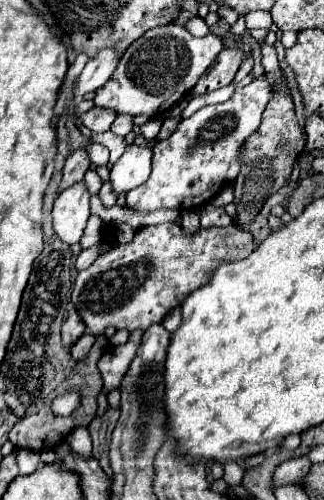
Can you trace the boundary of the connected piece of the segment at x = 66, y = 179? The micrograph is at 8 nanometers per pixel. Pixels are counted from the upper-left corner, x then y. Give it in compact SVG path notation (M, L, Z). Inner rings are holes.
M83 147L77 149L77 151L73 151L71 157L69 157L67 163L65 163L65 169L63 169L63 181L61 181L59 191L67 189L67 187L73 185L75 181L81 181L89 167L91 167L91 161L89 161L87 151L85 151Z

